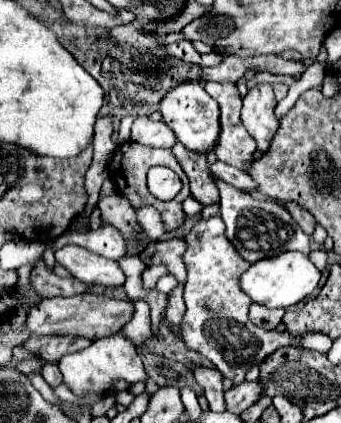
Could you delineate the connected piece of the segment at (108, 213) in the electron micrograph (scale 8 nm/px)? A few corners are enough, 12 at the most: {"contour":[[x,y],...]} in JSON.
{"contour":[[121,196],[99,198],[101,218],[127,240],[143,238],[133,206]]}

